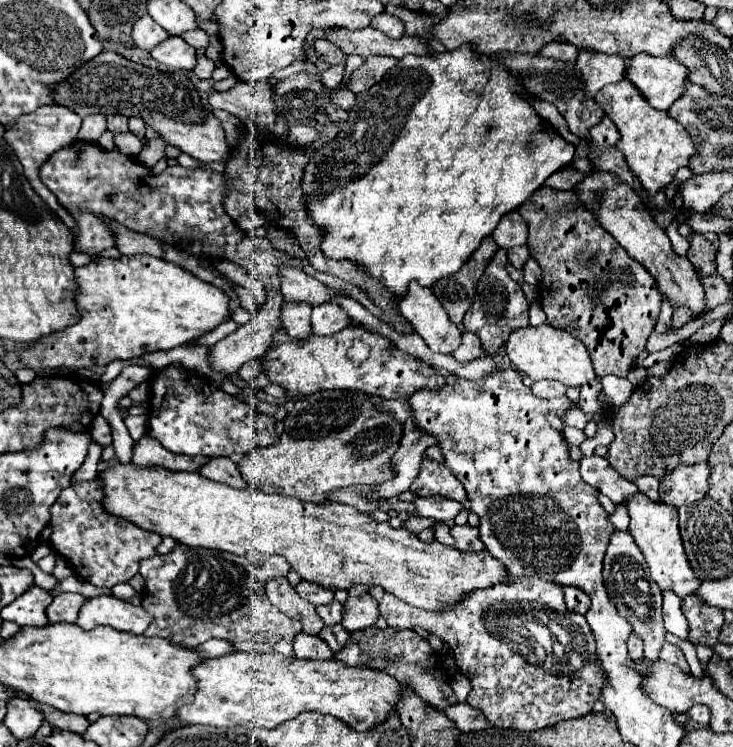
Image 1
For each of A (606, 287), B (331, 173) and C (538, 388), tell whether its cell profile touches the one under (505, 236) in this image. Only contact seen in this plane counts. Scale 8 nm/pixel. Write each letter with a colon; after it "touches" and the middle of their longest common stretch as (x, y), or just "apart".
A: touches (526, 224)
B: touches (501, 218)
C: apart

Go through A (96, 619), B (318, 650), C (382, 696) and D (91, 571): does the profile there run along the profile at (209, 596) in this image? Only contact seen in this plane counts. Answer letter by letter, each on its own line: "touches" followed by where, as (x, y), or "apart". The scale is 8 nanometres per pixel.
A: touches (150, 616)
B: touches (293, 642)
C: touches (283, 654)
D: touches (144, 559)

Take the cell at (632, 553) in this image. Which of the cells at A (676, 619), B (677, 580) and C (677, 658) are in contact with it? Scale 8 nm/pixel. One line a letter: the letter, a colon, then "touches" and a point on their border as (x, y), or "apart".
A: touches (662, 612)
B: touches (644, 560)
C: touches (660, 649)

